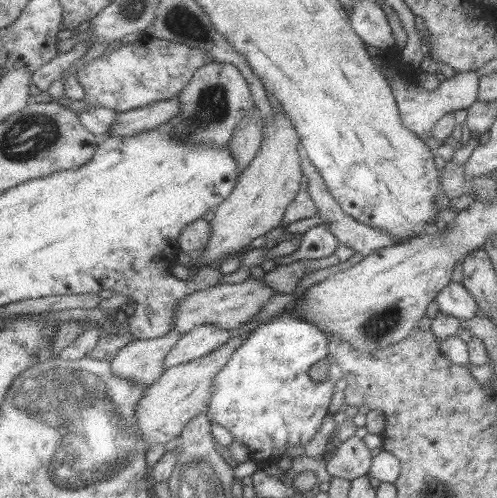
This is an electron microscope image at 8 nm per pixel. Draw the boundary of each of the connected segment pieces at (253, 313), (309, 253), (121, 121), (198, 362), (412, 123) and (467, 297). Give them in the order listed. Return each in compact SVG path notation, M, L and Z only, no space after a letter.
M249 277L246 281L243 280L238 284L220 282L208 289L195 291L176 303L173 330L183 335L190 330L194 330L196 326L204 324L212 324L212 326L218 326L218 328L224 328L224 330L238 328L242 324L246 324L248 320L257 318L260 309L266 305L274 294L276 294L276 291L265 283L264 278L258 280Z
M316 225L304 233L301 245L290 254L290 260L326 258L336 252L338 245L336 235L328 229L328 225Z
M177 97L128 109L116 117L114 125L108 131L108 136L136 136L146 130L167 127L176 113L180 113L180 100Z
M248 332L240 336L232 336L230 340L220 346L218 350L206 354L200 358L194 358L184 364L171 366L167 368L156 382L148 385L148 391L143 398L139 399L135 407L135 416L137 428L143 437L143 442L148 447L154 447L157 444L166 444L175 438L180 437L186 424L192 418L200 415L206 415L214 385L214 377L224 368L236 349L244 343Z
M397 47L385 50L385 54L383 54L385 59L383 60L383 66L380 68L389 81L390 89L392 89L392 95L395 96L404 126L416 134L418 138L430 138L430 136L433 136L434 125L436 125L438 119L456 110L467 109L474 101L478 100L479 77L476 71L457 73L451 79L441 82L439 87L434 90L425 89L411 81L419 71L407 71L408 76L392 78L389 70L396 70L403 65L401 54L402 50Z
M450 281L446 288L442 288L436 294L434 300L438 303L440 313L456 316L462 320L478 316L478 305L462 283Z

